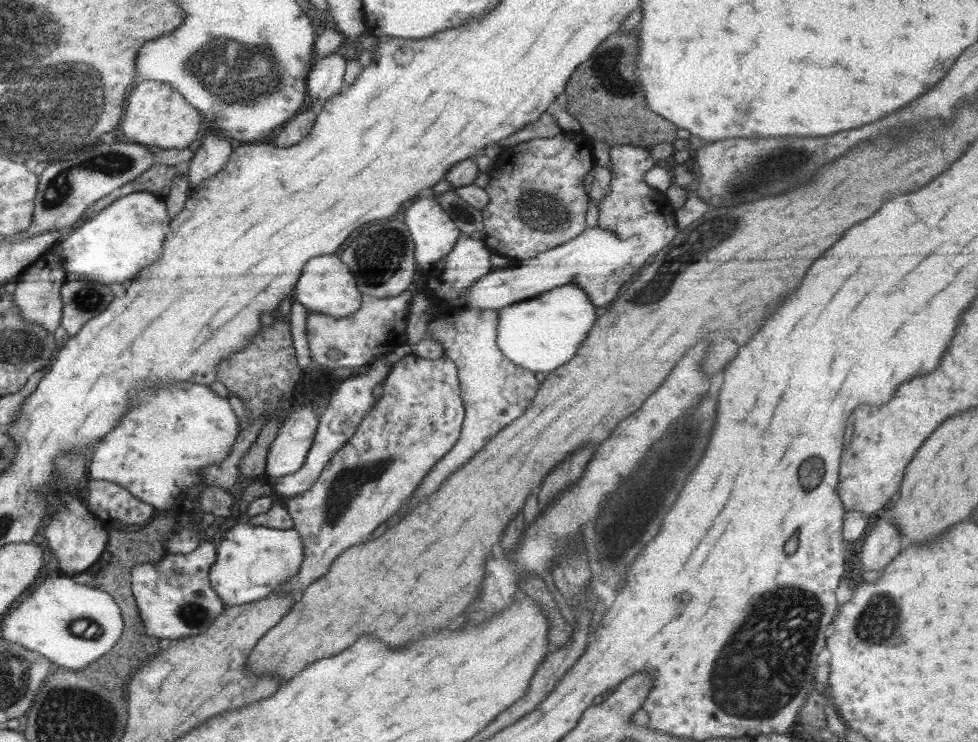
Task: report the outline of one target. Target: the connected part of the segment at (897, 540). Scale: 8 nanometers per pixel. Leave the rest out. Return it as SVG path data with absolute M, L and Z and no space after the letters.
M890 520L880 522L866 534L862 544L862 571L882 570L902 548L902 532Z

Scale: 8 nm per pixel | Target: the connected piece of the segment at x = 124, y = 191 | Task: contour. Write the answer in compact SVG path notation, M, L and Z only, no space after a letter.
M157 164L152 165L146 172L136 177L134 180L124 184L122 188L113 190L104 198L104 206L110 206L117 198L135 192L150 192L157 195L160 199L166 199L168 188L172 186L172 180L184 172L175 166Z

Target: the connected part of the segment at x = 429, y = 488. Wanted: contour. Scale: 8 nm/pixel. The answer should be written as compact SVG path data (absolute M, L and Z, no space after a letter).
M415 292L414 298L409 308L409 316L407 319L407 328L405 329L406 344L414 346L418 340L425 337L433 337L441 342L443 346L443 357L454 361L454 365L458 367L458 380L460 381L460 393L464 405L465 417L462 423L460 438L454 443L454 446L447 452L436 464L428 471L428 474L418 484L420 488L414 490L414 496L408 498L408 504L405 504L399 514L404 514L414 506L424 500L428 494L436 492L436 488L440 486L442 480L446 480L450 476L450 472L454 472L458 466L466 464L470 458L474 457L484 444L488 443L496 432L500 432L504 426L508 426L512 420L516 420L518 416L522 416L522 412L526 410L526 406L530 404L530 400L534 398L538 384L536 376L531 370L526 370L521 366L514 364L505 354L502 354L496 342L497 321L499 310L480 310L478 308L454 308L453 311L444 310L437 312L434 304L430 302L430 296L426 296L426 292Z

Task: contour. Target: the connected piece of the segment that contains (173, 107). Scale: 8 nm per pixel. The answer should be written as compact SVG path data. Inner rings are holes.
M138 80L127 96L128 106L120 130L126 138L145 147L159 146L161 149L189 147L198 138L204 127L203 116L186 102L186 98L170 84L158 81Z

